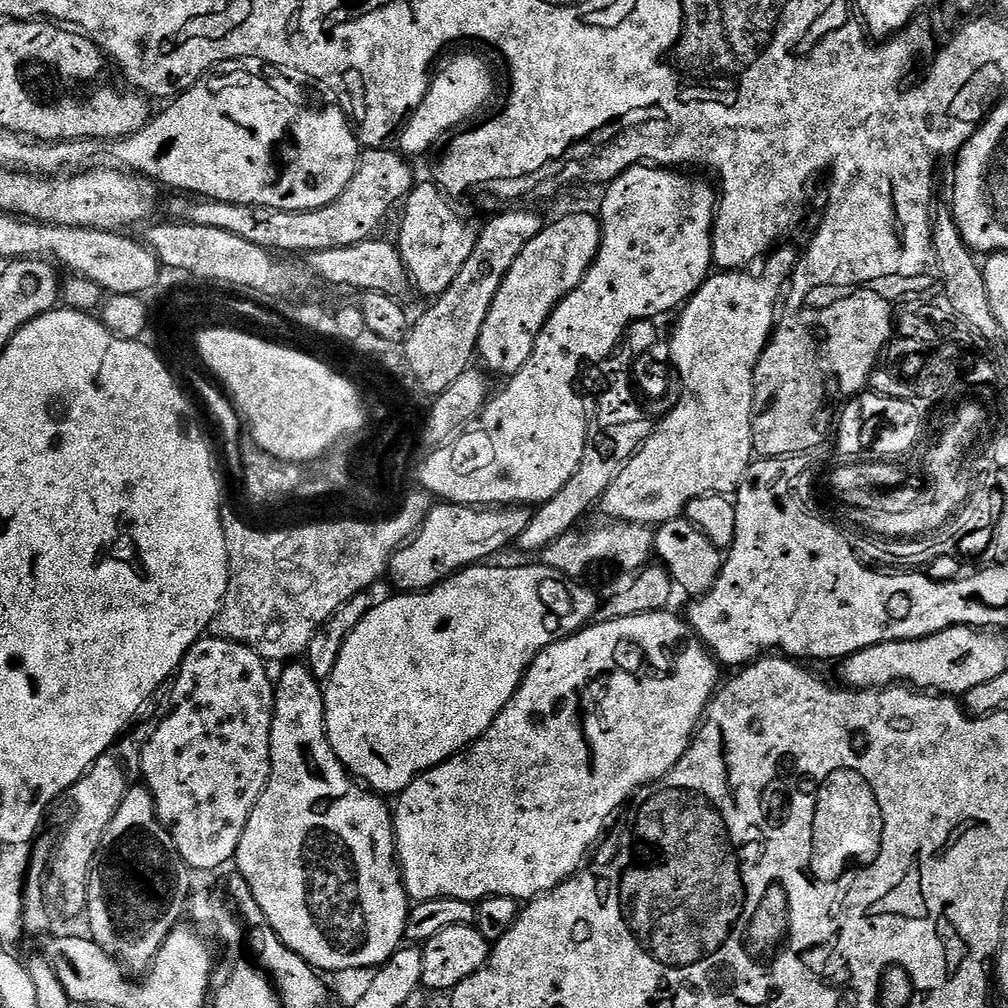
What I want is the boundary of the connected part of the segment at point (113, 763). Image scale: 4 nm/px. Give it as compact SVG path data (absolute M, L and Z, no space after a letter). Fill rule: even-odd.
M125 734L111 744L105 752L92 763L88 772L70 790L72 813L64 824L64 837L54 844L50 856L50 867L46 872L46 898L57 913L64 916L85 915L88 906L88 883L92 864L100 849L106 826L114 822L122 798L141 779L140 750L141 737Z

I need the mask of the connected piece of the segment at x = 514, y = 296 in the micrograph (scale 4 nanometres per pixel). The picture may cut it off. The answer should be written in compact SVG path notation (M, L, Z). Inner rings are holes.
M572 212L569 216L554 221L553 224L545 223L542 231L533 240L526 242L522 254L518 254L518 258L514 258L510 270L504 276L498 294L486 314L486 322L482 322L478 360L485 364L483 367L489 373L497 372L498 375L504 376L503 378L510 378L518 370L522 370L522 366L526 366L526 362L534 350L534 341L538 338L540 331L544 329L548 316L564 297L569 296L583 282L588 267L596 261L599 249L600 221L593 213L591 216L588 212Z

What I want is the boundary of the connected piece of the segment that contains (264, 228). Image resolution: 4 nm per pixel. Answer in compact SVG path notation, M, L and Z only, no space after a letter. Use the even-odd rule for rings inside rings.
M391 148L367 149L361 153L360 164L356 168L355 176L351 179L350 186L334 202L326 207L314 211L304 212L275 212L272 208L258 207L255 204L226 204L220 201L200 200L190 204L185 197L178 196L170 206L174 215L187 223L200 226L208 226L214 229L224 229L228 233L234 233L238 237L246 238L268 251L300 252L307 254L318 250L340 249L344 246L357 245L358 242L371 239L377 232L376 228L381 224L386 214L397 202L401 203L412 191L416 178L409 166L411 164L399 151Z

